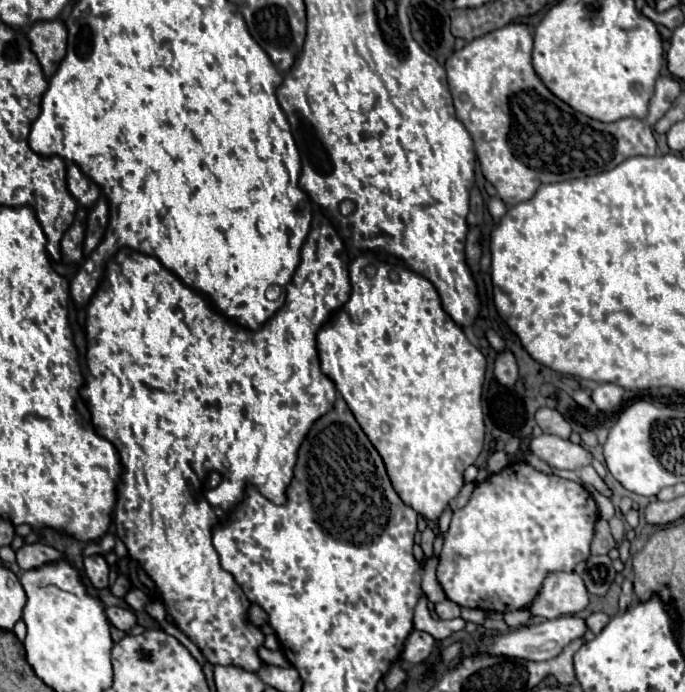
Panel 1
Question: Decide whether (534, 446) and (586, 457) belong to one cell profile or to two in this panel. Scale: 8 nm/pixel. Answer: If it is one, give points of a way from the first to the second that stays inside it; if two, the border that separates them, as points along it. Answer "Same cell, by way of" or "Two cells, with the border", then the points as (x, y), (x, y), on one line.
Same cell, by way of (561, 447)

